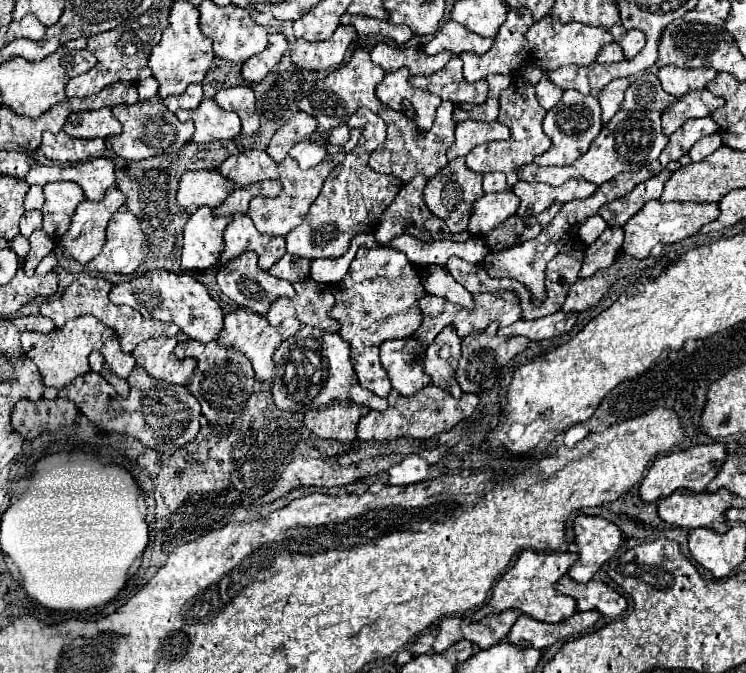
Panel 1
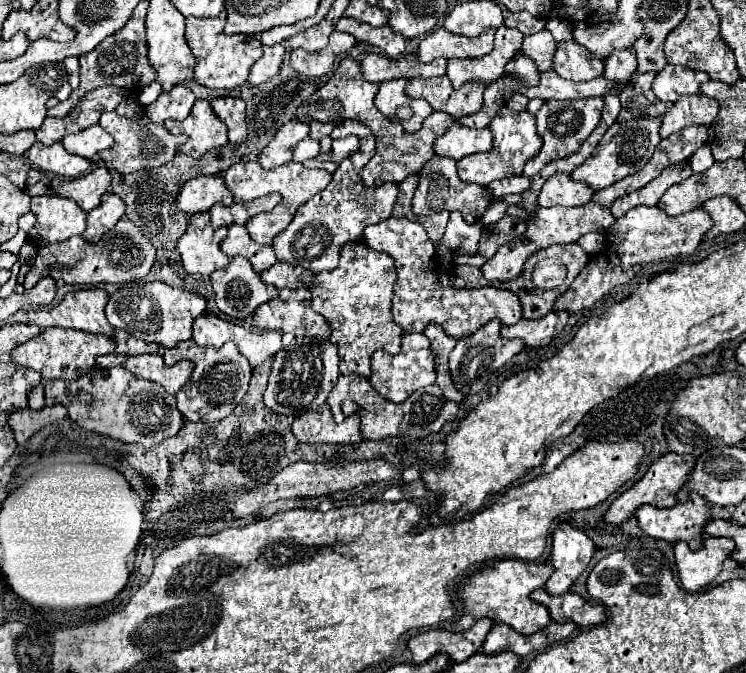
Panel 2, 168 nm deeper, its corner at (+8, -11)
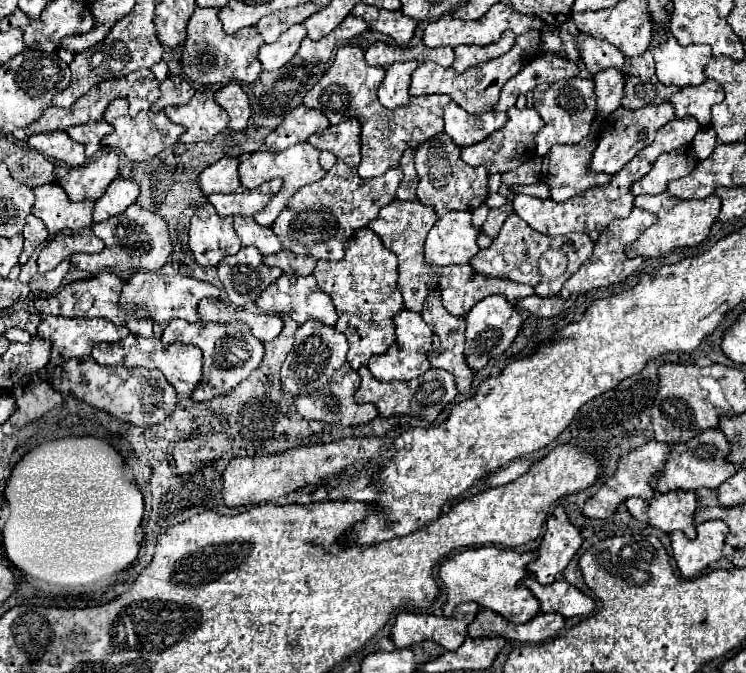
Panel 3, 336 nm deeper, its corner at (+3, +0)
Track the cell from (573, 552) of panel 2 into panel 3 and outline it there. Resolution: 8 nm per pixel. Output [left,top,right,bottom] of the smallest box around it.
[526,506,582,584]

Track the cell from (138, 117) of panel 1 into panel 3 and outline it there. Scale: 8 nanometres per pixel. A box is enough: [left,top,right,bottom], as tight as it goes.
[102,98,182,162]

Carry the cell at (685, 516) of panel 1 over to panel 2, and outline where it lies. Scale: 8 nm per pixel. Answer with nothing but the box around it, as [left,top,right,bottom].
[635,493,711,551]

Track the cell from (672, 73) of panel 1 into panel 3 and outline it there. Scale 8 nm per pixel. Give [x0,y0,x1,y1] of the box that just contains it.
[650,34,712,86]

